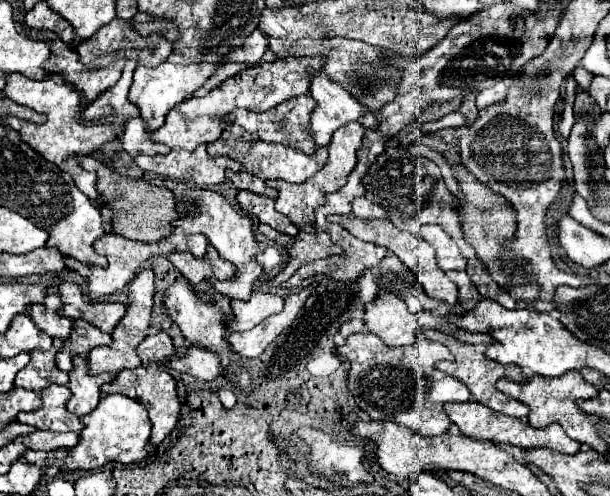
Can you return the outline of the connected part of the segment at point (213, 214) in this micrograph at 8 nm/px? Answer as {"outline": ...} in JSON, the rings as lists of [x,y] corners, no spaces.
{"outline":[[[188,190],[186,204],[176,204],[176,212],[178,212],[178,220],[174,220],[174,228],[180,228],[190,234],[192,232],[204,234],[210,240],[210,244],[218,250],[220,258],[226,258],[236,266],[236,274],[230,280],[224,280],[224,282],[212,280],[210,282],[212,290],[216,290],[228,298],[246,302],[252,294],[252,284],[262,274],[262,266],[254,260],[254,256],[262,252],[262,246],[252,232],[252,220],[248,216],[236,212],[230,206],[230,202],[214,190]]]}

